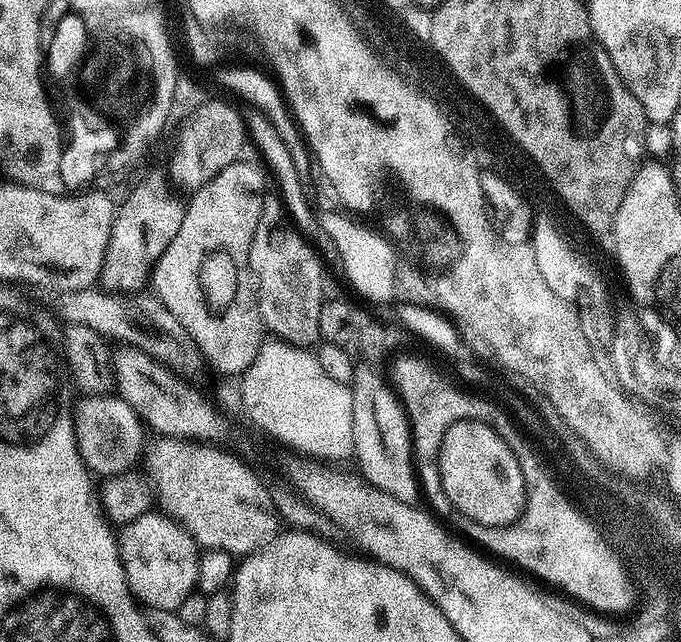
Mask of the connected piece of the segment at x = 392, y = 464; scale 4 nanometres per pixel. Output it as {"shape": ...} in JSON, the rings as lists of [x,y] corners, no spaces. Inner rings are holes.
{"shape":[[[358,370],[352,376],[350,385],[353,394],[353,453],[359,475],[378,490],[398,498],[398,502],[416,504],[418,500],[418,477],[412,458],[412,430],[408,426],[408,415],[400,403],[391,383],[379,376],[376,370]]]}

